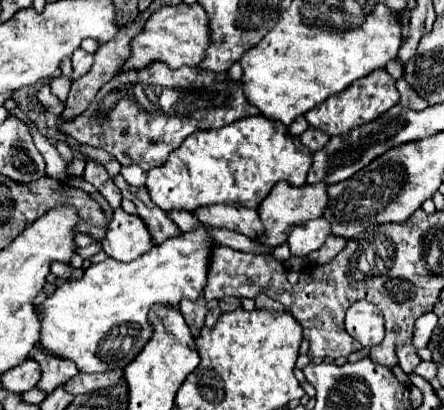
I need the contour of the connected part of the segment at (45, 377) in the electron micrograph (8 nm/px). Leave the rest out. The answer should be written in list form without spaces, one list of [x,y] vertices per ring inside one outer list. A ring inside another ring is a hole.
[[[39,345],[29,353],[29,357],[35,359],[37,363],[41,363],[43,375],[41,375],[41,381],[37,383],[37,387],[41,387],[47,393],[51,393],[55,387],[67,383],[71,377],[75,377],[79,373],[71,359],[51,355],[49,351],[45,351]]]

